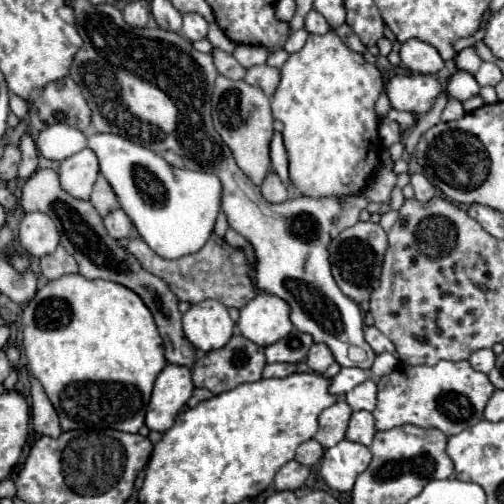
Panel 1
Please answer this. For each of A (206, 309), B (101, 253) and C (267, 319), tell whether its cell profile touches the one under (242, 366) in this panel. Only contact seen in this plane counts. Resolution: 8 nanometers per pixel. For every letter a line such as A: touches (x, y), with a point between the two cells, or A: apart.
A: touches (219, 348)
B: touches (195, 361)
C: touches (250, 340)

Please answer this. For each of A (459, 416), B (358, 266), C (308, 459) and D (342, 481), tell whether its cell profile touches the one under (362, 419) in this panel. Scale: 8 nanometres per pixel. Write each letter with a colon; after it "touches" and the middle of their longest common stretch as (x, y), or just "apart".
A: touches (374, 421)
B: apart
C: apart
D: touches (357, 442)

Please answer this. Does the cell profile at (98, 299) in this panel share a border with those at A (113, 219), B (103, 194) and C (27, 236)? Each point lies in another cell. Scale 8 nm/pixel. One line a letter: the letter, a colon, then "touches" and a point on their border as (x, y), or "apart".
A: apart
B: apart
C: apart

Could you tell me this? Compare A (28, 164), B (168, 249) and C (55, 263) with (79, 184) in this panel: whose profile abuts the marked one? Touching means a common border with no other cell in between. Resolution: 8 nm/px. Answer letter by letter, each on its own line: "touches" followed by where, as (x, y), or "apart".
A: apart
B: touches (96, 157)
C: apart

